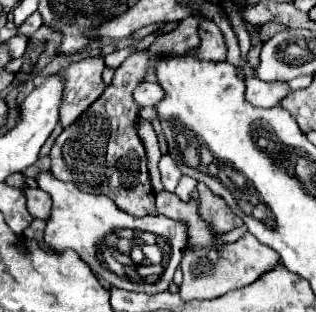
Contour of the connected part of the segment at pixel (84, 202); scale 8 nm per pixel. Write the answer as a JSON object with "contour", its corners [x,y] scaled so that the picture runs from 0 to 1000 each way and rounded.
{"contour":[[[133,551],[114,564],[120,596],[152,615],[165,628],[165,686],[146,712],[146,737],[139,737],[139,769],[158,795],[171,795],[177,808],[203,808],[203,801],[234,801],[241,814],[259,814],[259,833],[278,833],[272,846],[291,859],[297,878],[342,878],[329,885],[335,897],[348,897],[348,872],[335,872],[323,859],[323,846],[304,833],[297,814],[316,814],[316,788],[329,776],[329,763],[342,750],[354,750],[361,737],[373,737],[373,724],[411,724],[418,737],[443,737],[443,744],[468,744],[481,737],[475,718],[487,718],[487,750],[513,756],[519,769],[532,769],[538,795],[557,808],[557,827],[576,827],[576,801],[589,782],[589,731],[570,712],[551,712],[538,699],[513,699],[513,692],[462,692],[462,699],[430,699],[411,692],[405,679],[386,679],[361,641],[348,641],[329,622],[278,622],[247,609],[234,590],[209,590],[177,577],[158,551]]]}

